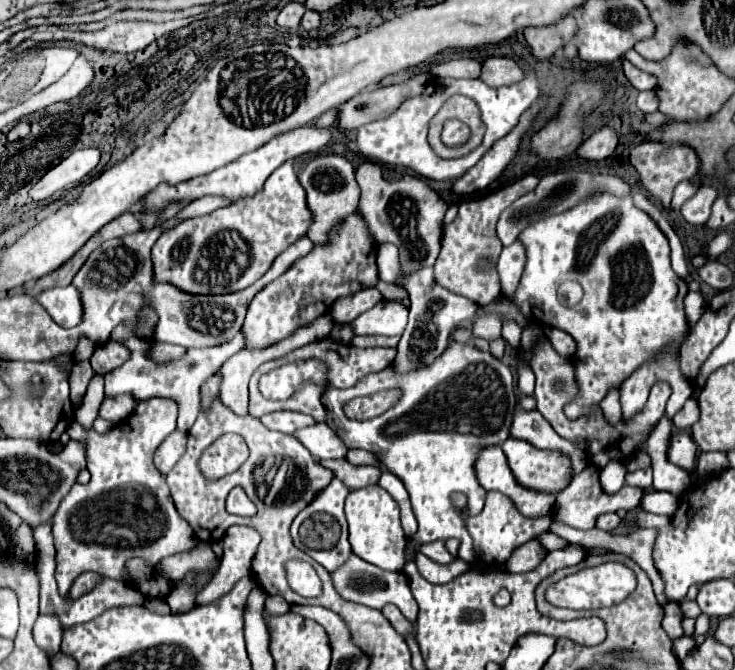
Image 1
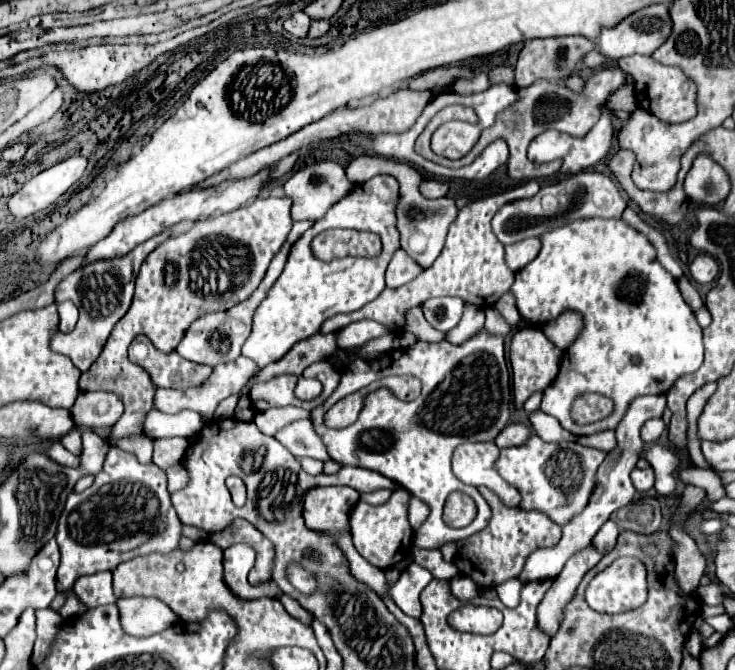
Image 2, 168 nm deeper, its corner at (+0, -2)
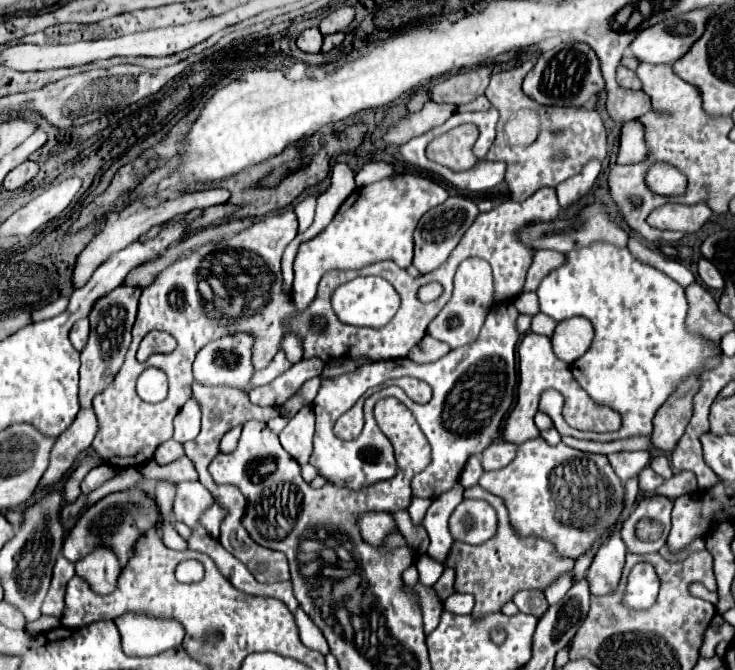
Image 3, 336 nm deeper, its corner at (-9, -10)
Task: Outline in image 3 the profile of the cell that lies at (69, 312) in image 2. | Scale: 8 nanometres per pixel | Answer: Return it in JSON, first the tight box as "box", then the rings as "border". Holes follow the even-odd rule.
{"box":[70,318,90,352],"border":[[[88,318],[78,320],[78,322],[72,326],[72,330],[70,330],[70,340],[72,340],[72,346],[74,346],[78,352],[86,346],[86,340],[88,340],[88,330],[90,330],[90,326],[88,326]]]}

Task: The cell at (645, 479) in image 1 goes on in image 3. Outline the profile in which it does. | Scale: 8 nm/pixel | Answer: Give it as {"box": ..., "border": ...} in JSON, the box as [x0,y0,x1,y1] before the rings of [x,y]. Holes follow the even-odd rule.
{"box":[640,468,664,494],"border":[[[644,468],[644,470],[640,472],[640,490],[642,490],[644,494],[656,494],[656,488],[658,488],[660,484],[664,484],[664,478],[658,476],[652,468]]]}

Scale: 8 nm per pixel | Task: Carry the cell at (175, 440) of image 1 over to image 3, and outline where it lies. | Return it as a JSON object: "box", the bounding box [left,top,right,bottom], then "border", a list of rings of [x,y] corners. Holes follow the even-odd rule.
{"box":[154,440,184,464],"border":[[[166,440],[158,446],[158,450],[154,454],[154,460],[158,464],[170,464],[170,462],[182,458],[182,456],[184,456],[184,446],[176,440]]]}

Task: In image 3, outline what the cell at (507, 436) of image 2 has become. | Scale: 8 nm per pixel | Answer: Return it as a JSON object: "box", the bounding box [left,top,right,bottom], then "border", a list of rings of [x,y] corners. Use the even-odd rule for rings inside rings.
{"box":[482,442,518,470],"border":[[[494,442],[492,446],[488,446],[488,450],[484,450],[482,454],[482,462],[484,462],[484,470],[498,470],[504,468],[506,464],[510,464],[516,456],[518,444],[512,442]]]}

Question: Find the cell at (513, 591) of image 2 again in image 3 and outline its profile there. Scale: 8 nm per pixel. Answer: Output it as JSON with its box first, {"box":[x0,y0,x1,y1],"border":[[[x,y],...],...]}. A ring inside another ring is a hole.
{"box":[514,590,548,616],"border":[[[524,590],[514,596],[514,604],[518,606],[520,612],[532,614],[532,616],[542,616],[544,610],[548,610],[548,602],[544,598],[542,590]]]}

